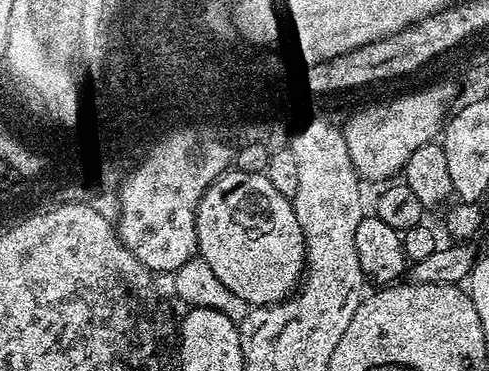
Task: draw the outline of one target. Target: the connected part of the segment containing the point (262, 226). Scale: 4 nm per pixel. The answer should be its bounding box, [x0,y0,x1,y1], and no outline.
[195,167,307,306]

